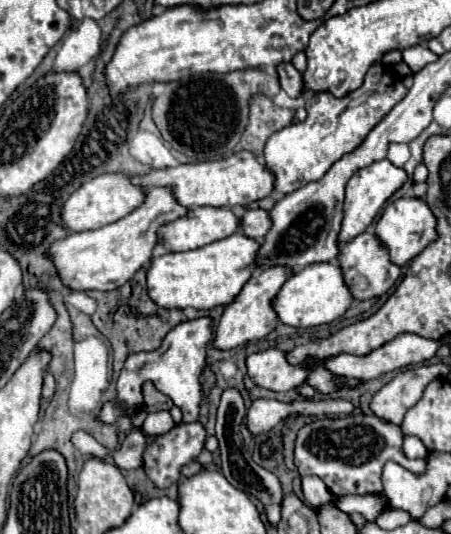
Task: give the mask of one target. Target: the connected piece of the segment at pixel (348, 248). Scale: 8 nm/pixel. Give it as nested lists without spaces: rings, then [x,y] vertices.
[[[364,231],[362,235],[344,243],[338,261],[340,261],[340,267],[344,271],[344,281],[348,285],[354,285],[354,279],[358,275],[362,275],[366,279],[366,289],[354,289],[352,291],[354,299],[370,299],[370,297],[384,295],[388,289],[394,287],[394,283],[398,281],[398,277],[402,273],[402,269],[398,265],[394,265],[394,261],[390,261],[390,253],[388,253],[386,245],[382,245],[382,241],[378,241],[374,231]]]

